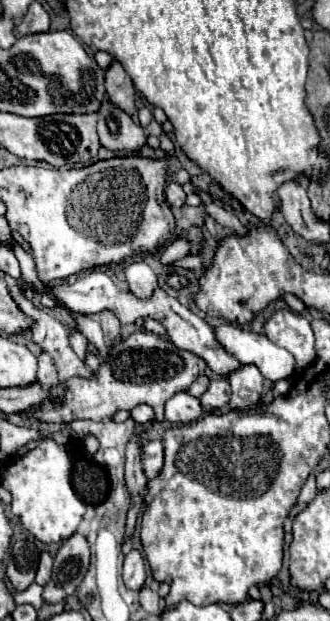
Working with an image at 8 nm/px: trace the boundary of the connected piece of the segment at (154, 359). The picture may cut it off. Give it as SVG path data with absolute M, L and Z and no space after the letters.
M137 330L111 348L95 378L69 380L65 398L55 396L51 402L47 402L45 406L37 406L31 412L41 422L71 422L77 418L105 420L111 418L117 410L133 410L137 404L149 404L157 421L162 422L165 402L175 392L187 390L187 386L203 372L205 360L197 358L197 354L179 350L177 346L173 346L173 342L147 330Z

